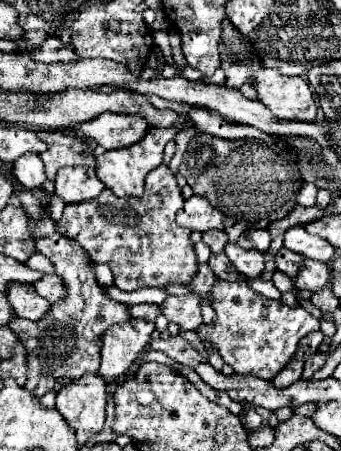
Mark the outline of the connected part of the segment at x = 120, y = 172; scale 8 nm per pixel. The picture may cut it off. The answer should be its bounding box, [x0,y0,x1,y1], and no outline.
[95,118,184,196]

